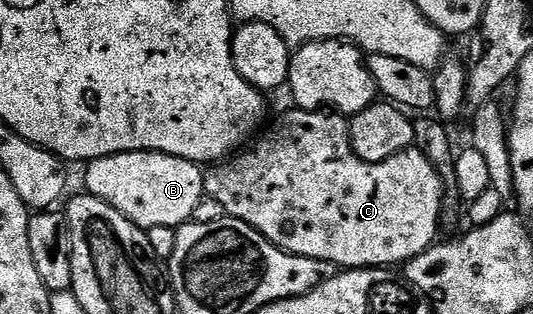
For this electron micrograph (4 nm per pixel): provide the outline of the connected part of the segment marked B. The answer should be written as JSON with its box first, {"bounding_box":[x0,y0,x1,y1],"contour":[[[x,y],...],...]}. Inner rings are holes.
{"bounding_box":[84,153,205,230],"contour":[[[117,153],[113,157],[100,157],[84,166],[85,185],[92,196],[98,197],[109,205],[114,205],[123,216],[131,219],[143,230],[151,227],[180,227],[192,218],[195,207],[205,192],[205,173],[195,161],[179,159],[166,153]]]}

